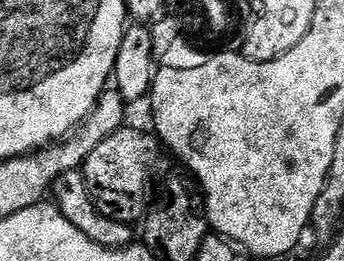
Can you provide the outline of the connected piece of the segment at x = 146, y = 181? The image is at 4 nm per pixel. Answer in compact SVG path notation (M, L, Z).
M125 127L114 131L110 139L102 139L86 159L82 167L84 182L90 199L106 219L135 226L143 222L153 196L152 168L162 154L162 145L151 132Z

